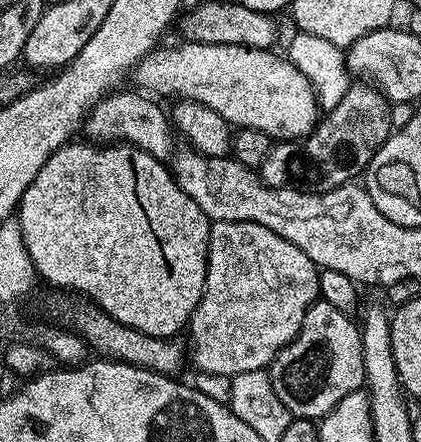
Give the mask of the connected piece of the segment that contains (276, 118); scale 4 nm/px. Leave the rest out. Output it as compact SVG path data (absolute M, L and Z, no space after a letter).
M188 40L182 43L182 46L169 46L166 50L155 49L137 63L135 75L142 91L162 99L186 98L207 104L207 108L219 112L230 127L255 128L271 140L305 140L317 125L319 107L316 93L287 57L279 56L273 50L246 46Z

